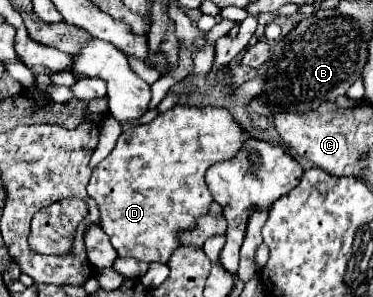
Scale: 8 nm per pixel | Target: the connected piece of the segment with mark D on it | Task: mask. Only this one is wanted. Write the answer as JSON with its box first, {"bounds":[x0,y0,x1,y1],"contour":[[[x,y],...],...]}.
{"bounds":[89,105,247,263],"contour":[[[175,105],[157,115],[151,123],[127,127],[115,149],[97,165],[89,181],[89,195],[97,201],[101,211],[101,227],[109,235],[119,257],[133,257],[145,263],[167,263],[173,251],[181,245],[179,235],[197,227],[197,217],[207,215],[213,203],[211,191],[205,183],[205,173],[219,161],[229,161],[247,141],[247,129],[221,107],[191,107]]]}

